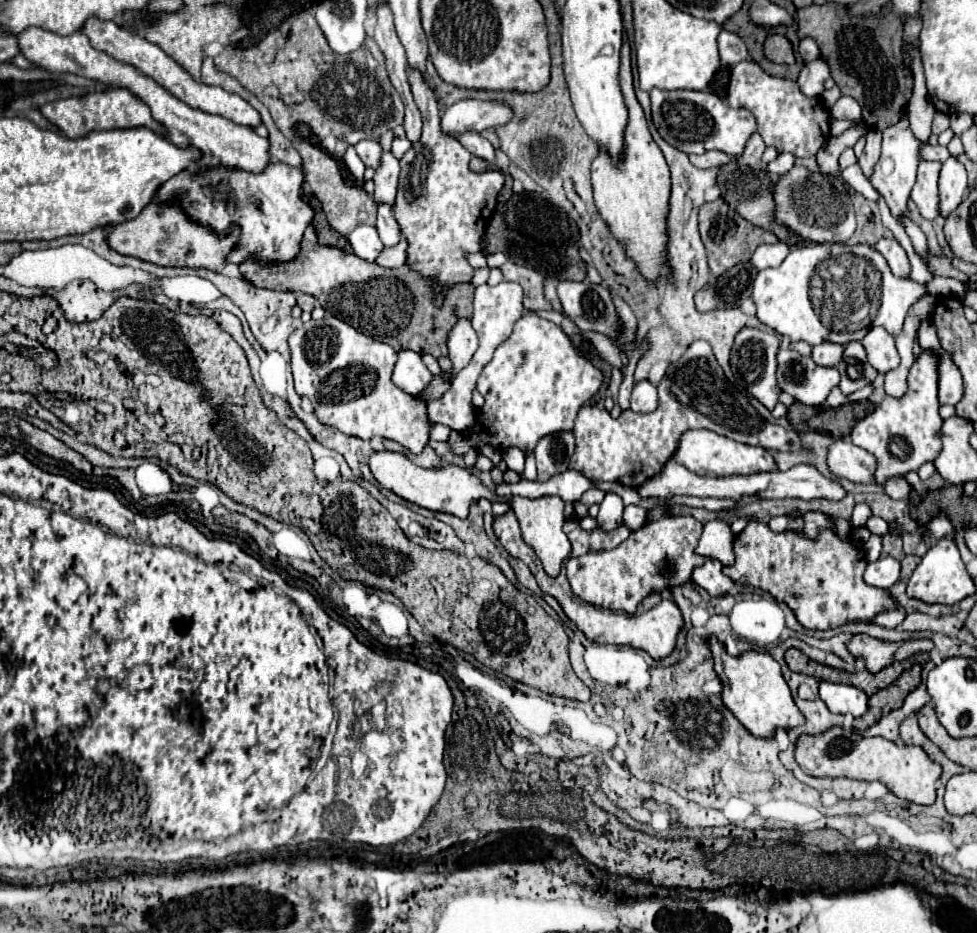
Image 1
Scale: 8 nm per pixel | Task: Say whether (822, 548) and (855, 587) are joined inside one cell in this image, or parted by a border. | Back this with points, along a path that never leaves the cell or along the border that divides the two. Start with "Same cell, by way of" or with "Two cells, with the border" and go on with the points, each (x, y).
Same cell, by way of (826, 575), (855, 593)

